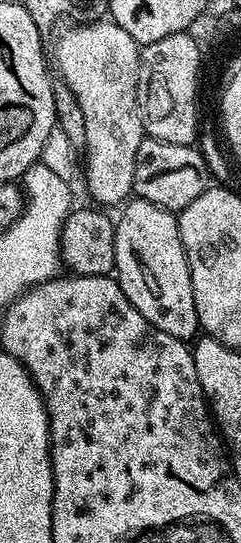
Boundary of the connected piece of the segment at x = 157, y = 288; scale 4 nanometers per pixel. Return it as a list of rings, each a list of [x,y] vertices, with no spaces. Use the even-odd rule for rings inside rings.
[[[130,199],[116,218],[115,263],[117,282],[123,295],[131,299],[135,311],[159,331],[189,343],[198,336],[195,291],[191,291],[191,271],[183,247],[178,218],[170,210],[150,201]],[[125,209],[125,210],[124,210]]]

